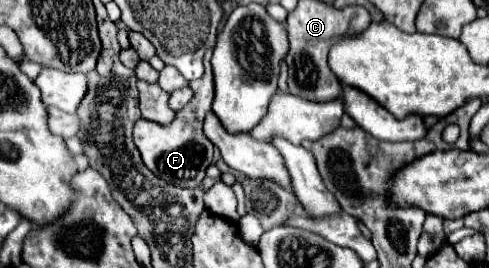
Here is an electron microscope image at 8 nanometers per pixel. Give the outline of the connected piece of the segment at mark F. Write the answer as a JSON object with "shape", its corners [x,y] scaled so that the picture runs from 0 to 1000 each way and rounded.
{"shape":[[[429,198],[417,205],[417,280],[393,302],[389,325],[397,332],[397,369],[384,384],[384,399],[360,422],[360,444],[348,466],[323,466],[303,444],[282,444],[274,466],[274,534],[290,578],[294,616],[319,660],[335,668],[339,683],[368,690],[368,698],[405,698],[421,653],[421,623],[434,608],[438,541],[429,534],[429,519],[421,519],[413,489],[417,437],[434,414],[434,377],[438,377]]]}

